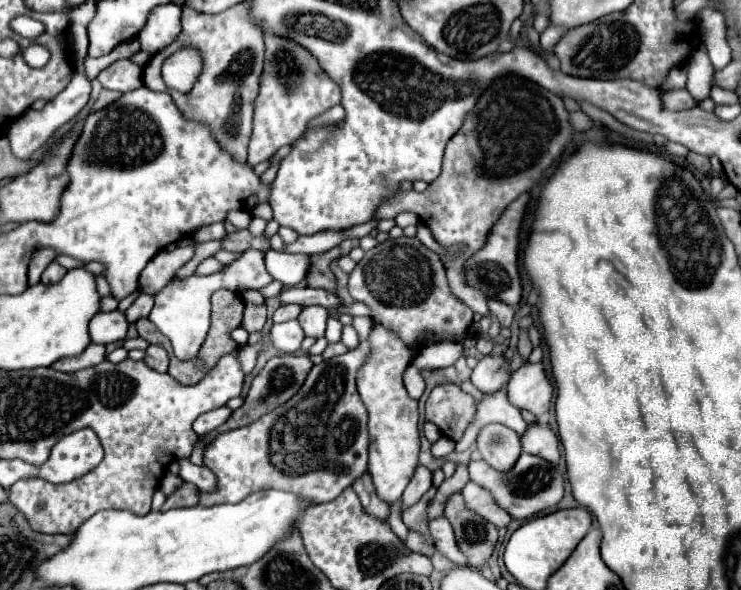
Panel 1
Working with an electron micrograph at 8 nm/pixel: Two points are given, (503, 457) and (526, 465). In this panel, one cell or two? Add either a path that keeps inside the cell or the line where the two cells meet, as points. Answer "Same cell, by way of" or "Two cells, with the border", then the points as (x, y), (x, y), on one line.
Two cells, with the border (482, 459), (493, 468), (496, 468), (496, 470), (504, 472), (512, 468), (512, 465), (519, 459), (522, 452)

